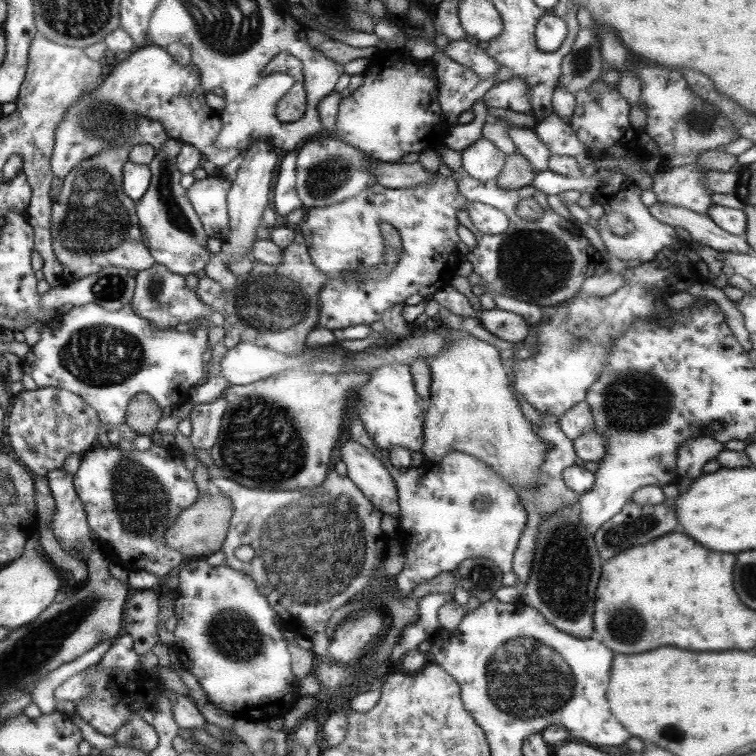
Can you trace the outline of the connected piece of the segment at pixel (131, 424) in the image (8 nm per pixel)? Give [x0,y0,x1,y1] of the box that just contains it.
[124,393,161,434]

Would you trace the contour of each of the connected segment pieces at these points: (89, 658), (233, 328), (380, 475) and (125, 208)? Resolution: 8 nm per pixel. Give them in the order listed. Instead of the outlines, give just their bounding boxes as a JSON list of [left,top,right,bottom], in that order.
[[30,639,114,714],[188,228,328,406],[339,438,399,520],[49,117,167,284]]

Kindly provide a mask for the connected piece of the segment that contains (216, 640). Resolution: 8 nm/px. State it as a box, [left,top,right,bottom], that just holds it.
[172,558,299,722]

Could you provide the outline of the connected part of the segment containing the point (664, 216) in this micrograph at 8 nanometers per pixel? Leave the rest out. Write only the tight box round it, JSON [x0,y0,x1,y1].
[648,202,753,253]

